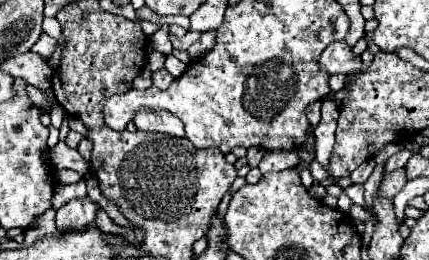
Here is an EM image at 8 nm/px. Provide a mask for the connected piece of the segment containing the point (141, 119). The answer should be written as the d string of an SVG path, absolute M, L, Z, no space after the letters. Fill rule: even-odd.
M138 109L134 113L134 125L140 131L154 131L154 133L164 133L172 137L184 137L184 125L182 121L168 113L168 111L154 111L154 109Z

